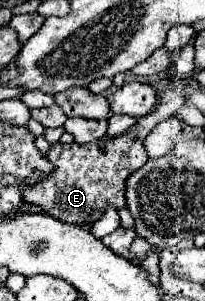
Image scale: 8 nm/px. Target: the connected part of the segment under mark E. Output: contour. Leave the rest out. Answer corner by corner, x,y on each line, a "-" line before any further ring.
171,78
167,88
161,92
157,110
139,118
135,126
131,126
125,134
115,138
103,138
91,144
51,144
47,152
47,160
53,164
53,172
49,172
43,180
35,184
23,186
21,194
29,204
37,204
43,208
45,214
67,222
67,224
81,224
85,226
93,212
105,212
109,206
121,210
127,206
125,202
125,186
129,174
139,170
147,162
147,152
143,150
145,136
153,130
155,124
173,116
185,104
183,86
177,78

